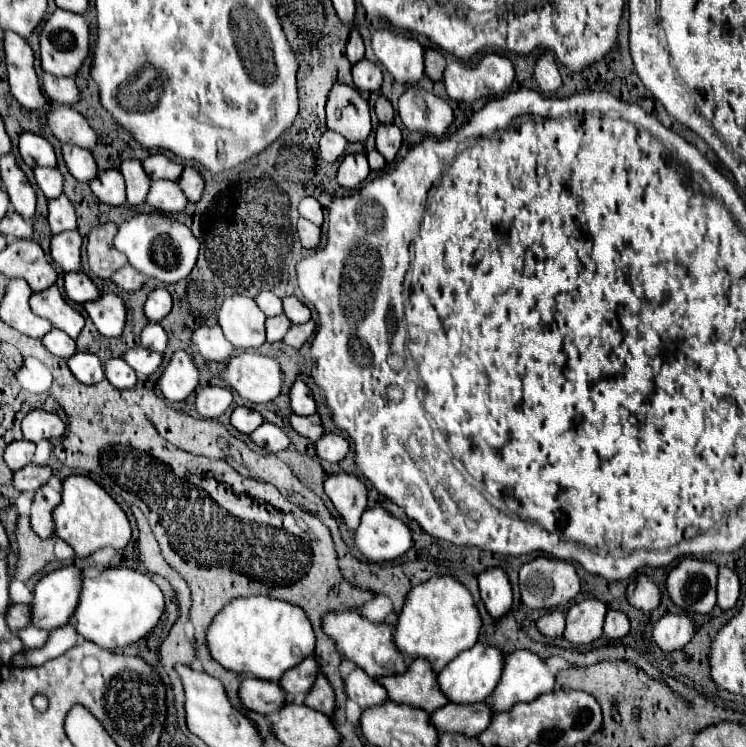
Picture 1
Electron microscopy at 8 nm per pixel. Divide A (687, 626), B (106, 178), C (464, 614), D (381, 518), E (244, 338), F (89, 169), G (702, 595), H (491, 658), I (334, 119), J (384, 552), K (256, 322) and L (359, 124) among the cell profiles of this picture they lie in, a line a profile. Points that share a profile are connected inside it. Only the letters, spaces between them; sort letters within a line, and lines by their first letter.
A
B
C
D J
E K
F
G
H
I L

